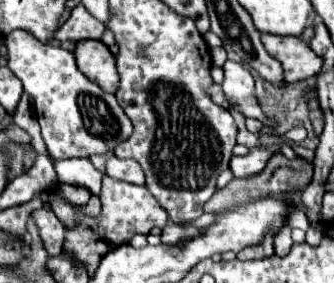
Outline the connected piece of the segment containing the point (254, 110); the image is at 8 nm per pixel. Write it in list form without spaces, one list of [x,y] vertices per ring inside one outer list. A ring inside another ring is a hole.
[[[227,60],[225,66],[225,82],[223,82],[223,92],[231,104],[233,110],[245,114],[246,118],[255,118],[266,126],[275,126],[273,121],[266,118],[259,102],[255,100],[255,88],[253,88],[253,76],[251,72],[237,64]]]

